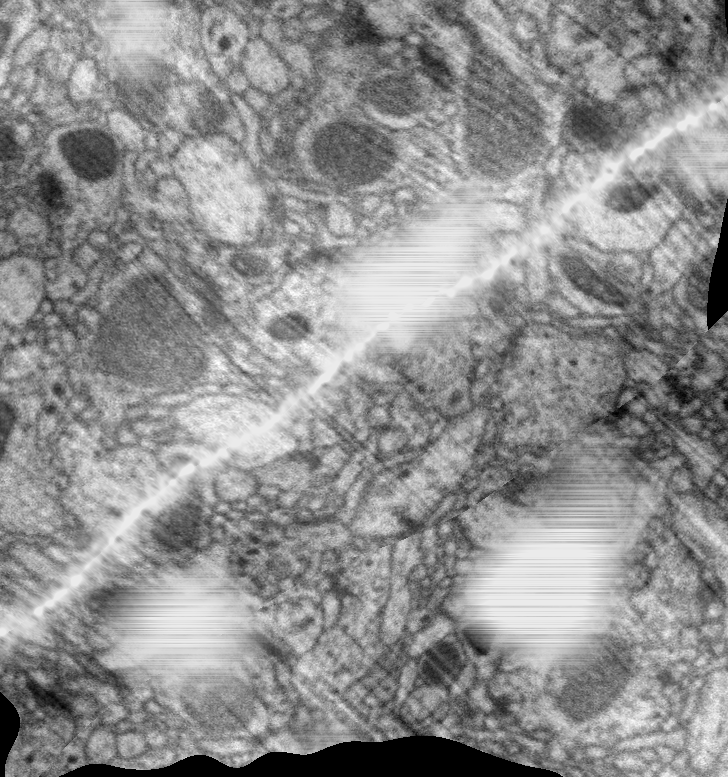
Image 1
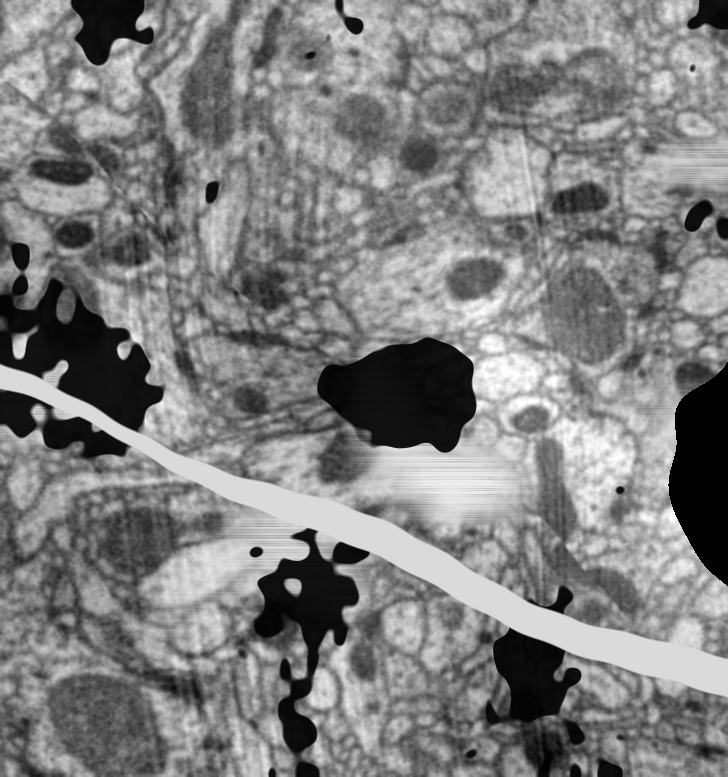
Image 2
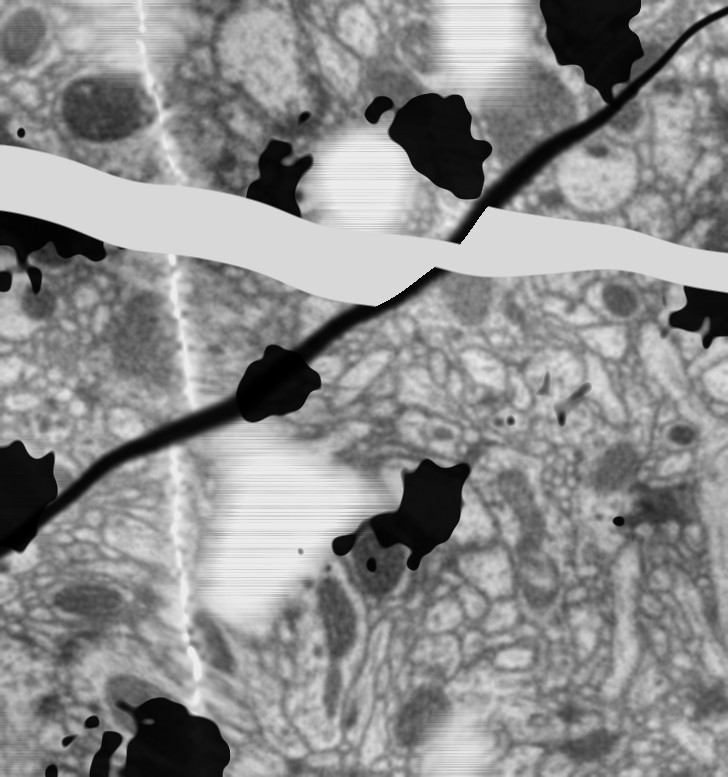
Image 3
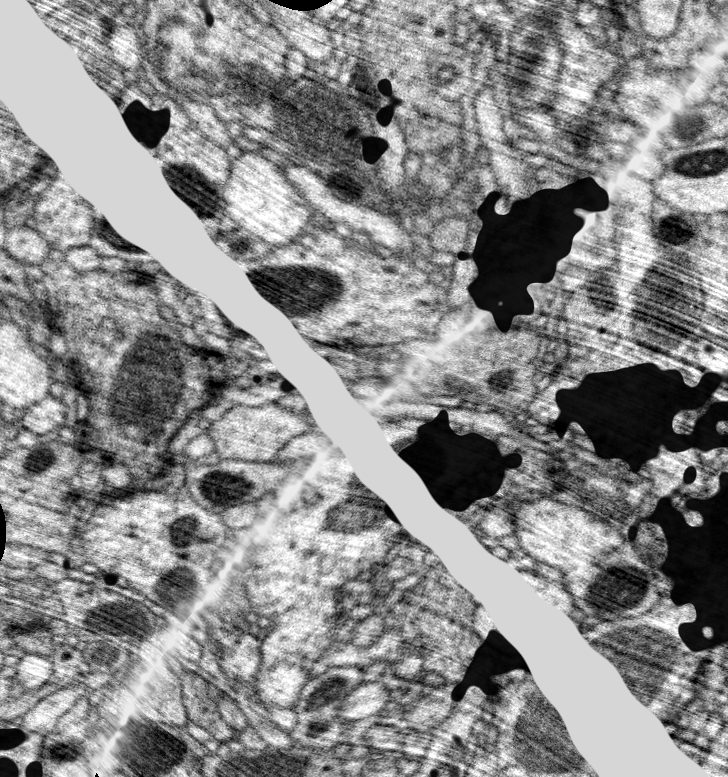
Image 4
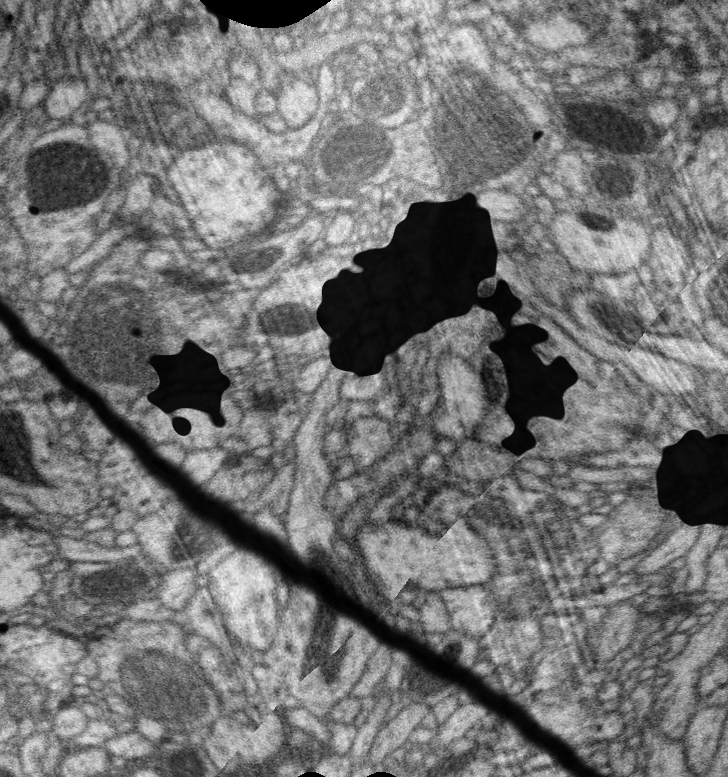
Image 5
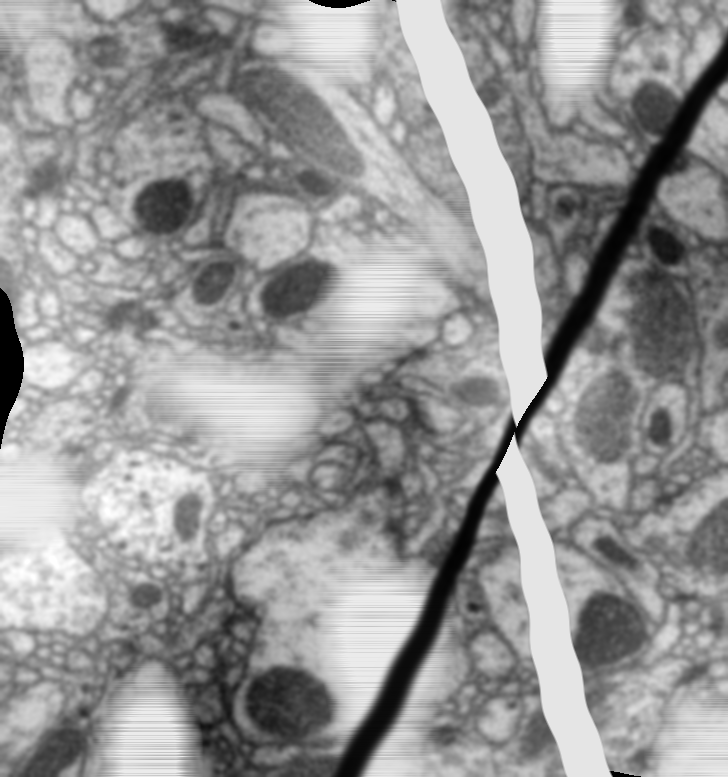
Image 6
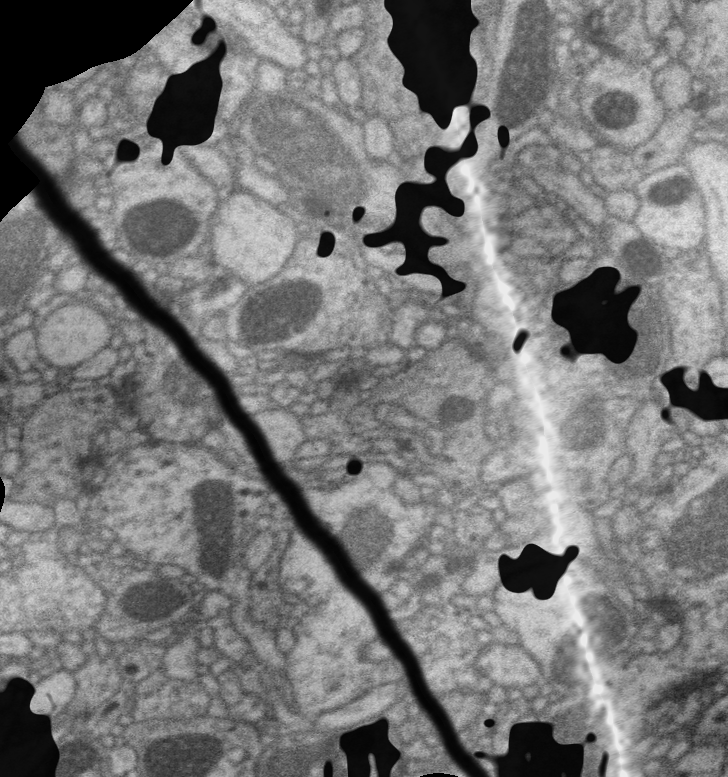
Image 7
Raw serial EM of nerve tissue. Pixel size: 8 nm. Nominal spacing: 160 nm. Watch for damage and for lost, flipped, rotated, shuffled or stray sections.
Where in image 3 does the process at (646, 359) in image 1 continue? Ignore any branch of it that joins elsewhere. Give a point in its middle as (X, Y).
(613, 342)

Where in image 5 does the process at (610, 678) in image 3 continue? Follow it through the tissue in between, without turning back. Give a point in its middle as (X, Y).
(684, 538)

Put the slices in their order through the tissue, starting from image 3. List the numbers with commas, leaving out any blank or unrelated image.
3, 5, 1, 2, 4, 7, 6

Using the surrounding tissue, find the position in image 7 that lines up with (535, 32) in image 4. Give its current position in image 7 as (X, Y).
(516, 45)

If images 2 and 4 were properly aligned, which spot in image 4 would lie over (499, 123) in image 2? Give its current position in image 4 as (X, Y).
(276, 126)

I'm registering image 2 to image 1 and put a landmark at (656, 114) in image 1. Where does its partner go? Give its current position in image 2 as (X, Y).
(72, 115)

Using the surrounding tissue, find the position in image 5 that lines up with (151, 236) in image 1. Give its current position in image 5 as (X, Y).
(128, 258)

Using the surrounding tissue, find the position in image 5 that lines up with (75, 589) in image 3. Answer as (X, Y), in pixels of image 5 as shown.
(100, 576)

